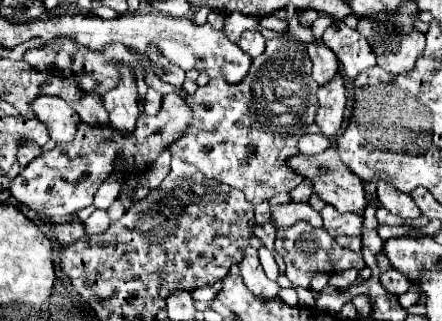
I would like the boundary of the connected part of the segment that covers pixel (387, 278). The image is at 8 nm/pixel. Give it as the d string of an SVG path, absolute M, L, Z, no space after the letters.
M389 270L389 272L381 274L381 286L383 286L387 292L399 296L399 294L403 294L403 292L409 290L411 282L409 282L409 278L405 278L401 272Z

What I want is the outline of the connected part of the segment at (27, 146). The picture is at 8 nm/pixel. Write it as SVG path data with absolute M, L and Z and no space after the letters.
M21 140L21 144L17 146L17 162L21 168L27 166L39 154L41 154L41 148L33 140Z

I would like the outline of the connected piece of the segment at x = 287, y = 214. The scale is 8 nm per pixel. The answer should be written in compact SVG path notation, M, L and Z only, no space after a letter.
M291 202L291 204L285 204L285 206L273 206L271 208L271 218L277 224L277 228L291 226L299 220L309 222L313 228L321 226L321 214L315 212L307 202L299 202L299 204Z

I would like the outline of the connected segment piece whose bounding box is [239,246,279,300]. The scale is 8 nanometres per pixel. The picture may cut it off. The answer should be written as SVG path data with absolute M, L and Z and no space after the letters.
M247 246L245 248L245 254L243 254L243 260L239 262L239 274L247 286L247 290L261 298L261 300L269 300L269 298L277 298L279 294L279 284L275 280L269 280L261 268L261 262L259 262L259 256L257 256L257 250Z

